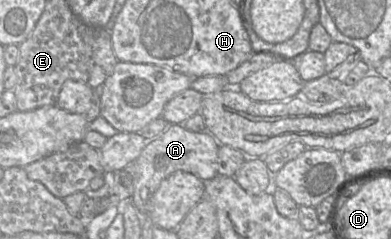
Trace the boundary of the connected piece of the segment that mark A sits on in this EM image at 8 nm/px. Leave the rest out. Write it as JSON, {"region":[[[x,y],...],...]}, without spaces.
{"region":[[[170,124],[165,131],[150,140],[135,160],[137,182],[131,201],[140,213],[147,212],[148,202],[164,178],[176,171],[189,172],[203,181],[209,181],[217,173],[217,154],[220,145],[208,131],[193,132],[181,124]]]}

